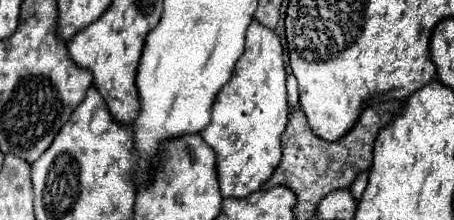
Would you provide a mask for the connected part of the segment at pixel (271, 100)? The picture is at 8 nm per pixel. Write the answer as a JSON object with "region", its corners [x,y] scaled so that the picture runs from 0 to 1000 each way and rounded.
{"region":[[[555,86],[542,141],[542,223],[524,268],[507,368],[485,405],[467,477],[463,568],[441,605],[476,695],[489,895],[542,895],[595,814],[617,741],[617,623],[634,568],[626,223],[612,159]]]}

